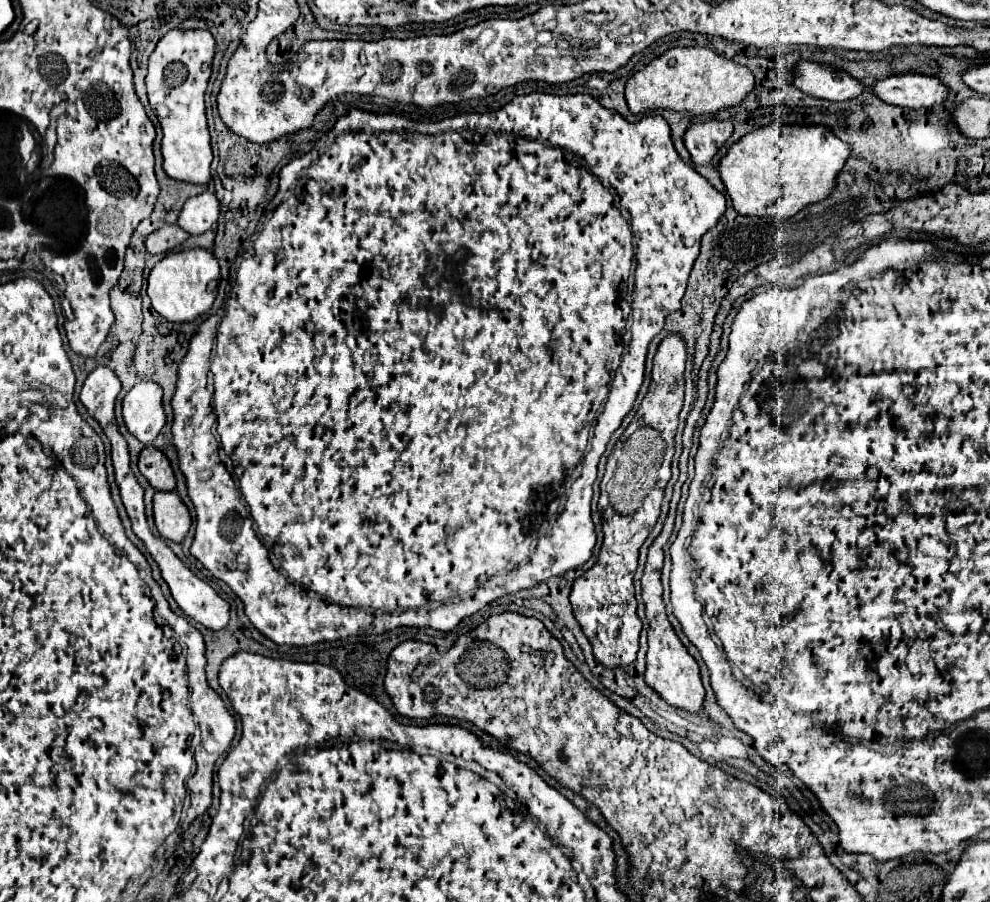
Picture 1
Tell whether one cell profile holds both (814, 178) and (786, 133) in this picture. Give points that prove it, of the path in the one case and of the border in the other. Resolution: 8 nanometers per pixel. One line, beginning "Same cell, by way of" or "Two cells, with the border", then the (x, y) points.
Same cell, by way of (802, 157)

